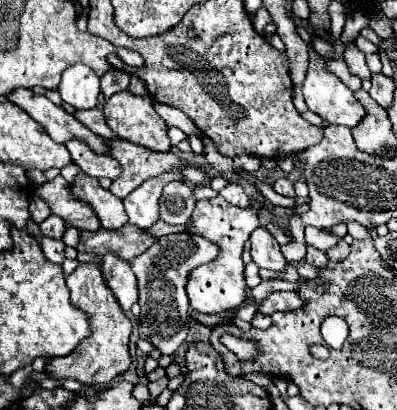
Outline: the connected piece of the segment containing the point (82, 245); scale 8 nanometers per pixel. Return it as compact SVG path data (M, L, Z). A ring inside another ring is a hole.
M125 224L119 230L97 230L97 232L81 232L77 252L95 252L107 254L113 252L123 260L131 260L143 254L155 242L153 236L135 228L133 224Z

